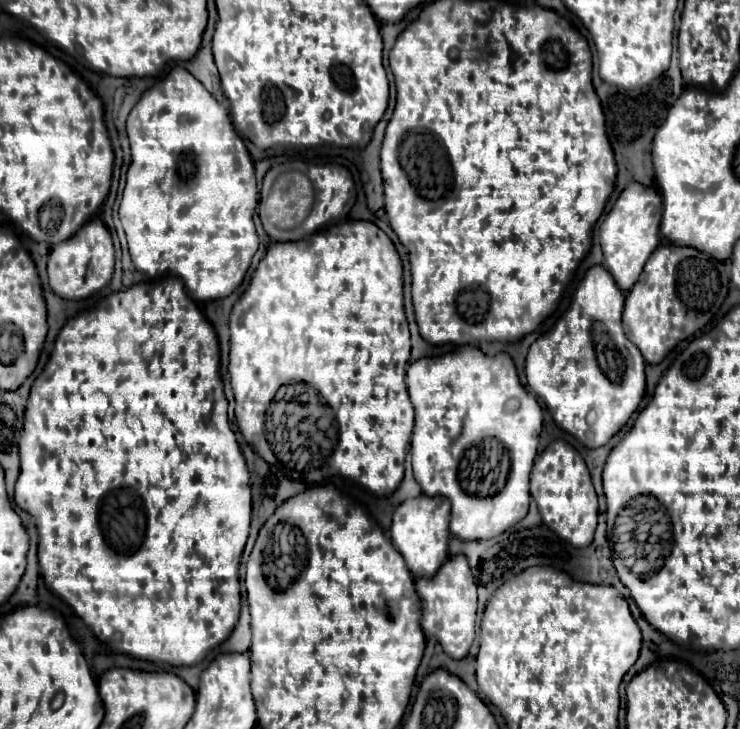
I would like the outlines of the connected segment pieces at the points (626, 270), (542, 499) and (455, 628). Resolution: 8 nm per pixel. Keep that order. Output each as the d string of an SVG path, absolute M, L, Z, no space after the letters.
M631 182L617 202L613 204L611 212L607 214L605 222L601 224L601 248L603 248L603 266L615 278L617 286L623 292L629 292L633 284L639 280L639 274L651 256L651 252L659 246L659 220L663 214L663 202L659 192L641 186L639 182Z
M555 440L537 456L531 472L531 496L537 502L543 524L575 548L589 546L597 526L597 494L589 470L579 452L563 440Z
M451 556L433 578L415 580L417 594L423 602L421 628L439 640L445 654L453 660L467 656L475 638L475 614L477 614L477 584L465 556Z

